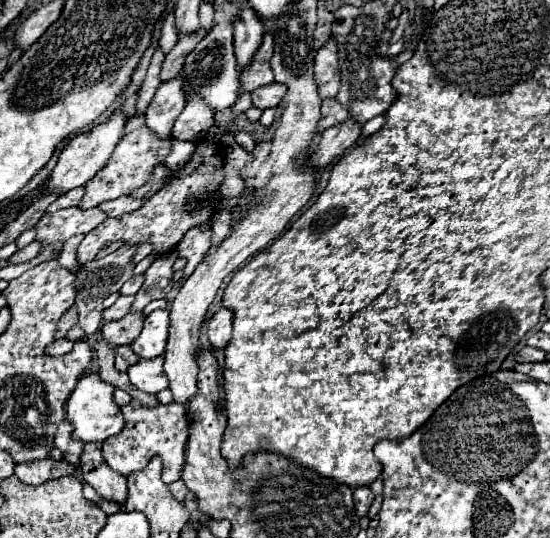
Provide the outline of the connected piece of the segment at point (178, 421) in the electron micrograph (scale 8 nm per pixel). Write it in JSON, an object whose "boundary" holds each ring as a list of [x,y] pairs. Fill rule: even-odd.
{"boundary":[[[132,400],[128,406],[122,408],[126,426],[120,434],[114,438],[108,438],[102,444],[102,456],[106,464],[128,476],[132,472],[142,470],[152,456],[160,456],[164,462],[164,482],[170,484],[180,478],[182,464],[184,464],[184,446],[188,440],[188,418],[186,418],[186,406],[178,404],[158,404],[156,408],[148,408],[138,400]]]}

